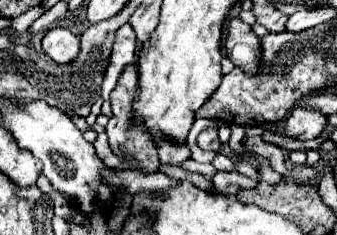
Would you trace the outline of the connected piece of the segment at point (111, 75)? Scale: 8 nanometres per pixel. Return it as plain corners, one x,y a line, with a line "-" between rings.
125,23
117,31
117,37
115,37
115,43
113,43
113,51
111,51
111,63
109,63
107,71
105,71
105,79
103,79
103,87
101,87
103,89
101,91
103,101
109,101
109,93
113,91
121,69
127,63
135,61
135,49
137,49
137,39
135,39
133,27
129,23

